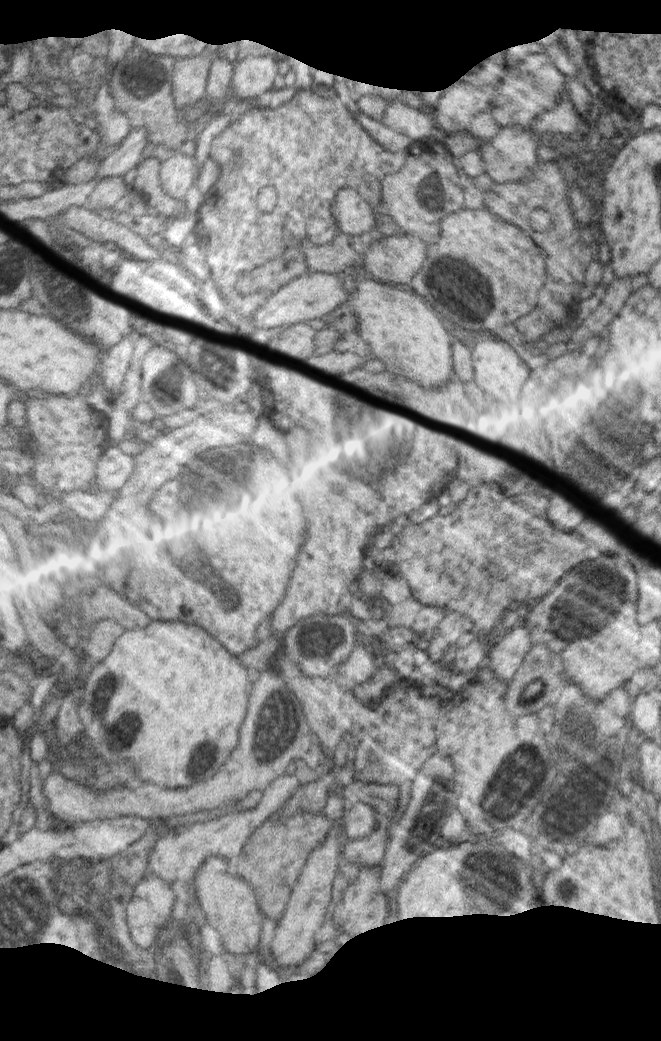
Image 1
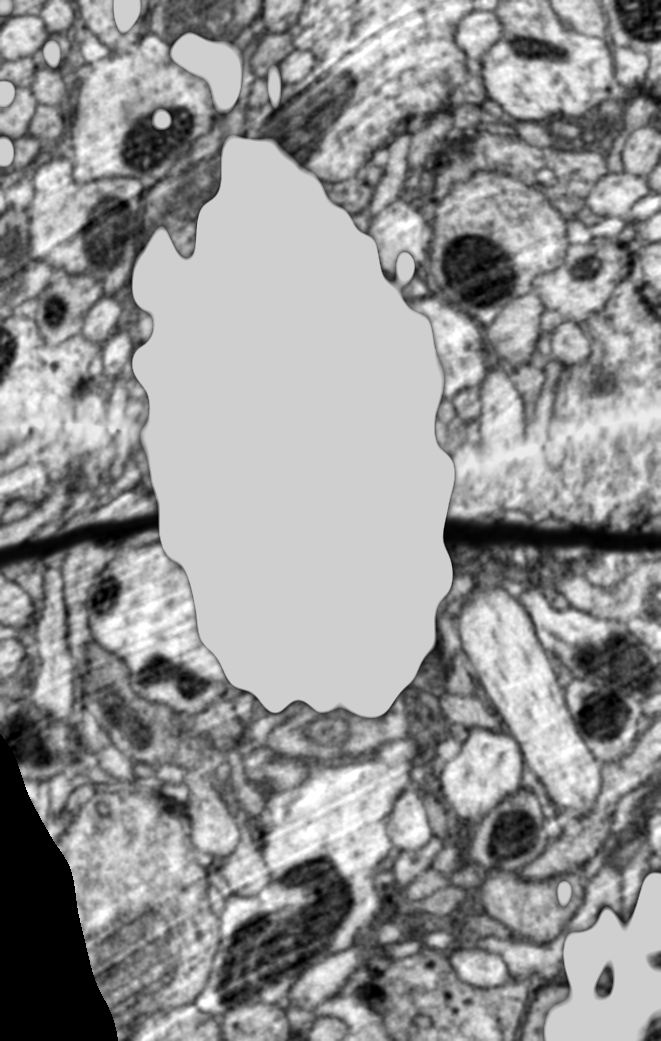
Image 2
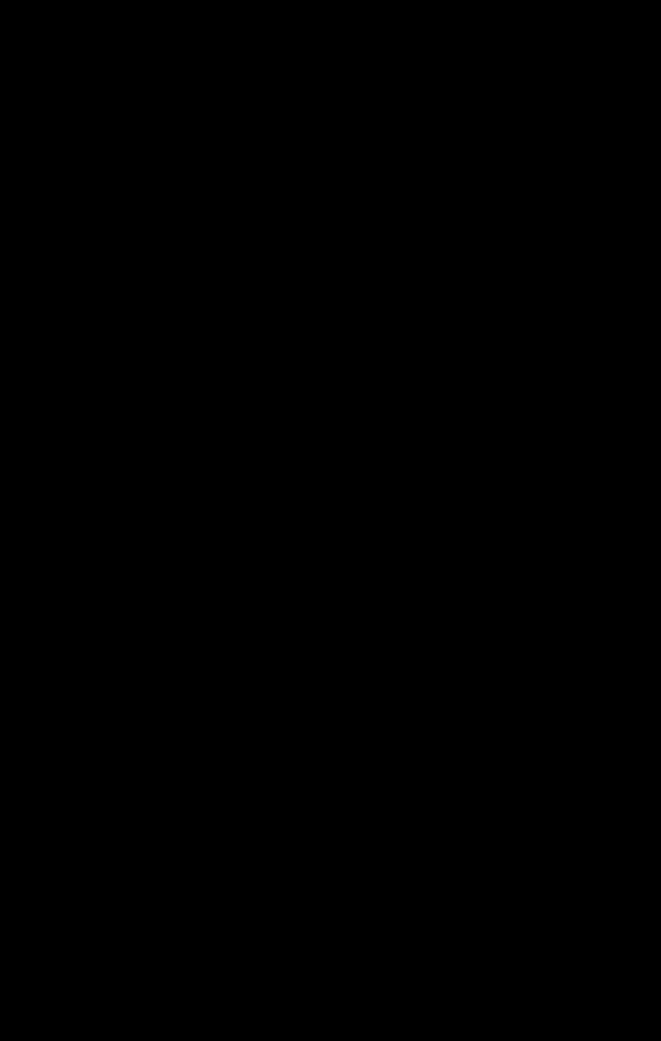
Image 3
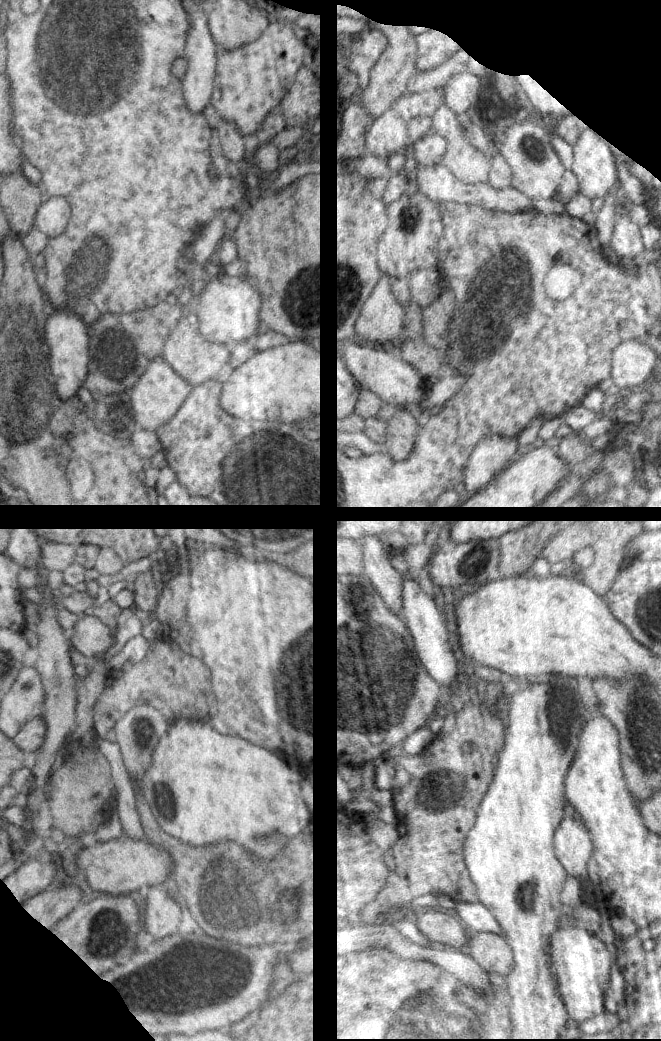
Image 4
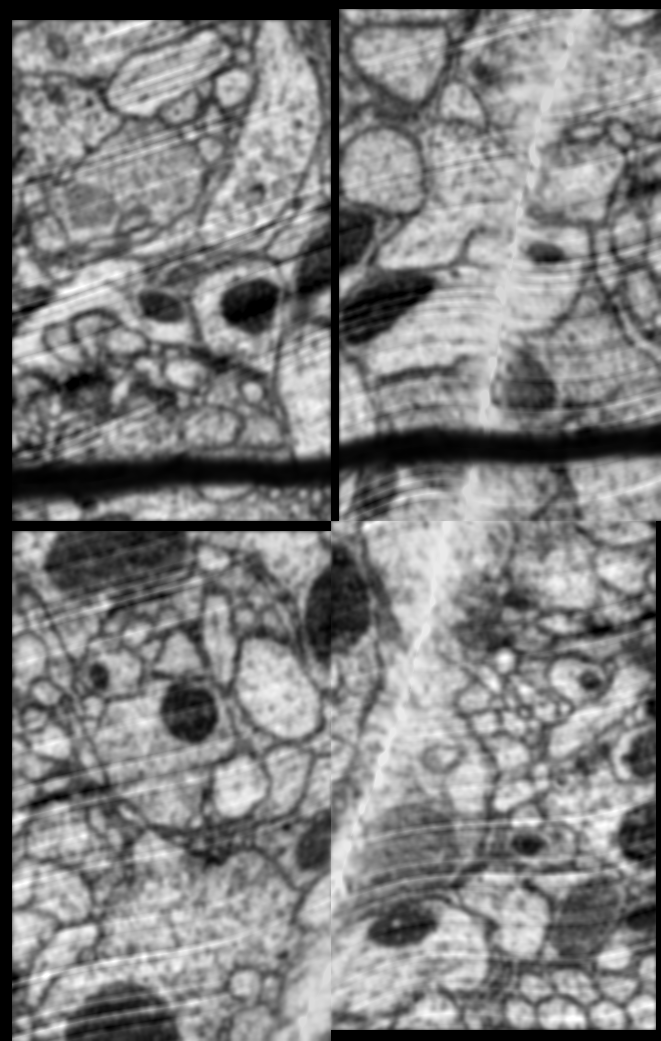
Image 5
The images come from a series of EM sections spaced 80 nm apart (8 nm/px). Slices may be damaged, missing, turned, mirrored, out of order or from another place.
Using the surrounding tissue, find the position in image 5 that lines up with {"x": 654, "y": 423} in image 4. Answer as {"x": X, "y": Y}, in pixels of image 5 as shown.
{"x": 126, "y": 438}

